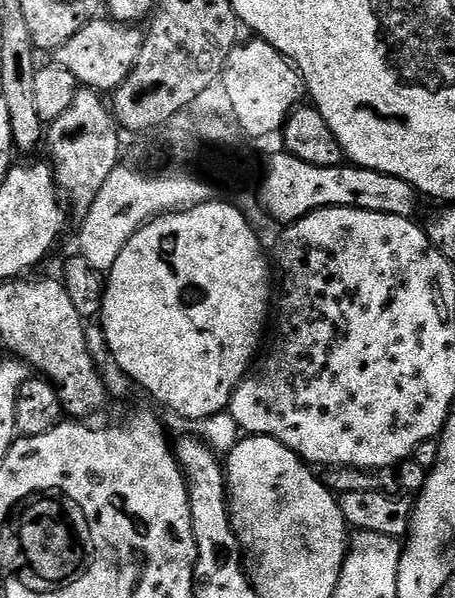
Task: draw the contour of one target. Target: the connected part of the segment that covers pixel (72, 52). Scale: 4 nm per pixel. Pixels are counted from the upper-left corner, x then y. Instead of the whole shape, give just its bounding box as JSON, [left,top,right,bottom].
[53,18,144,94]

